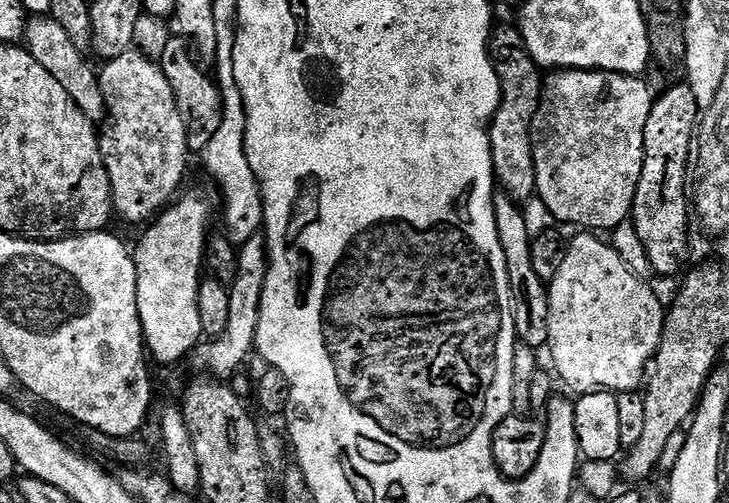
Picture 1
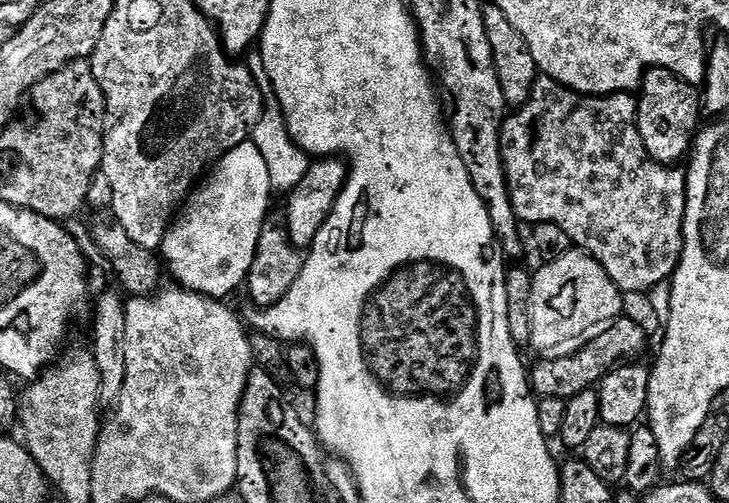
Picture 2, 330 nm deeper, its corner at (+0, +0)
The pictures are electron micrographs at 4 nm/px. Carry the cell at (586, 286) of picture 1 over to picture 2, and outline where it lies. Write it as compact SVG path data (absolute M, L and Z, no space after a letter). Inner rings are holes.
M573 250L562 258L541 263L539 266L541 268L535 269L532 278L530 344L540 354L556 354L567 349L564 347L571 340L583 341L589 334L603 329L613 320L619 320L625 311L625 293L612 281L608 271L587 252Z

